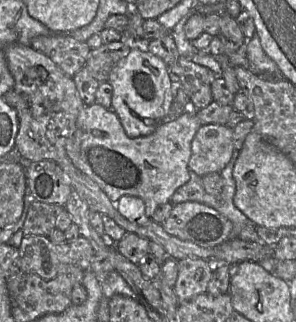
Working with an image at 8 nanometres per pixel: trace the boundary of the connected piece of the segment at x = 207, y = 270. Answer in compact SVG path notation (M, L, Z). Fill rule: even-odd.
M185 258L177 260L178 274L174 294L178 304L207 292L211 280L213 264L201 258Z

